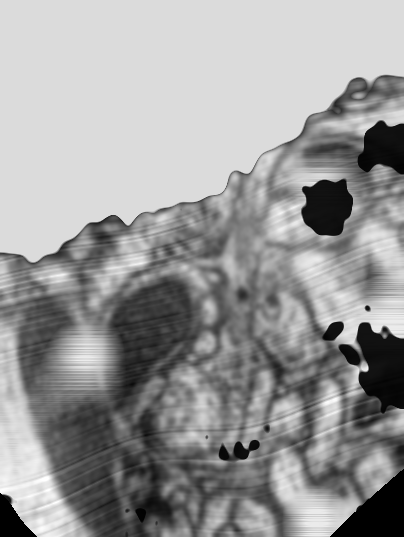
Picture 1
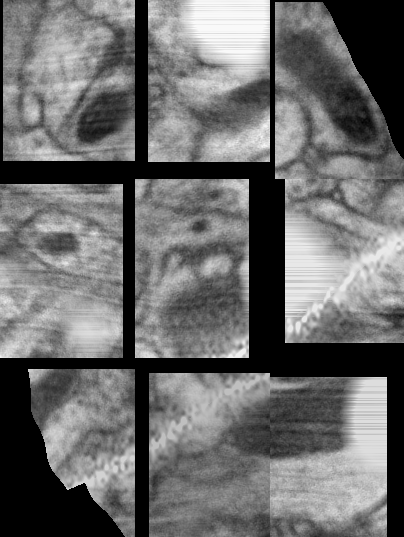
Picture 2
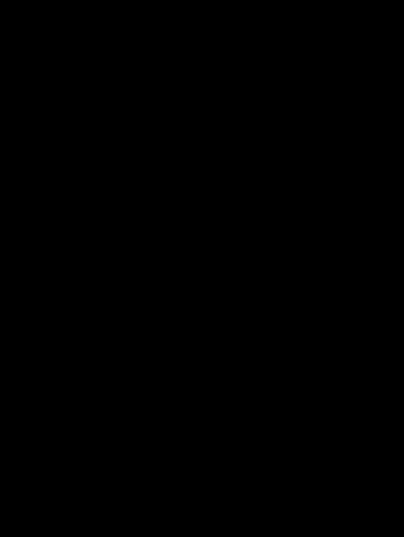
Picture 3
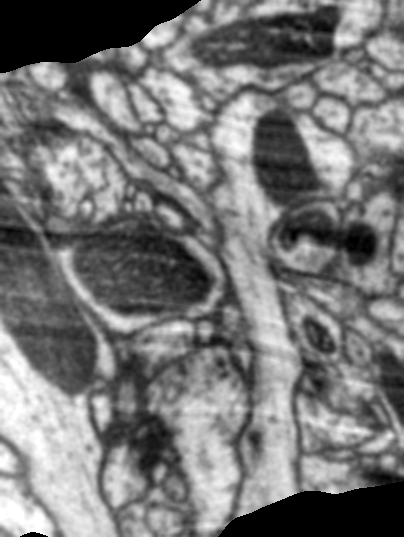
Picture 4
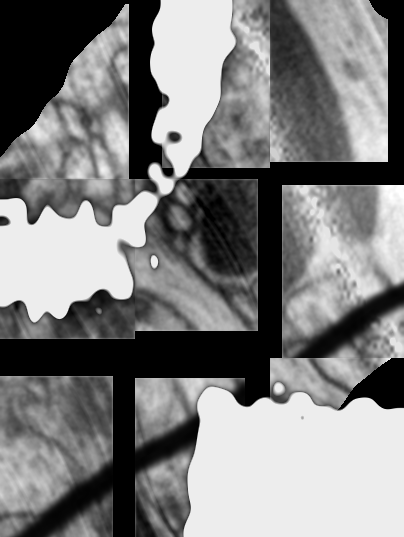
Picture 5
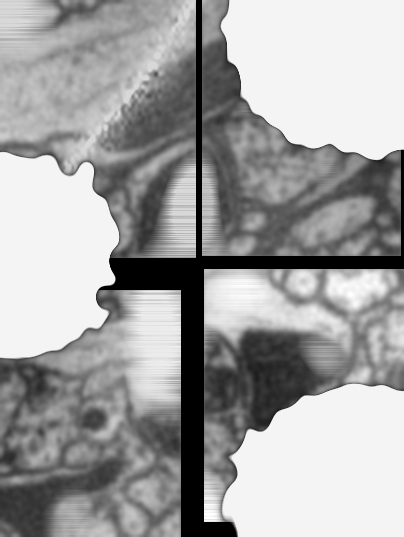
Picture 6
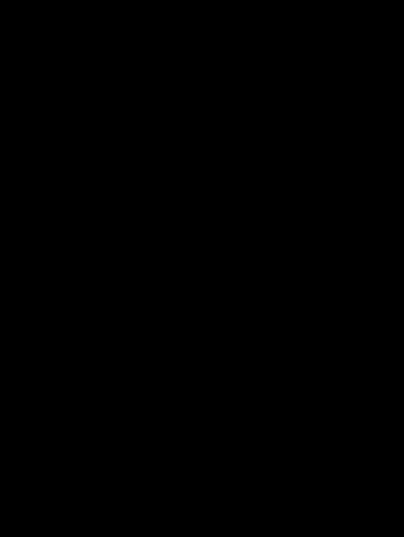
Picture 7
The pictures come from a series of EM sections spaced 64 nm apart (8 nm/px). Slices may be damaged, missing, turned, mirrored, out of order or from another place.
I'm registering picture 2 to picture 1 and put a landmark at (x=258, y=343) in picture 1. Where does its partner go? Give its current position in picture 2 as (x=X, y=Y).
(x=295, y=204)

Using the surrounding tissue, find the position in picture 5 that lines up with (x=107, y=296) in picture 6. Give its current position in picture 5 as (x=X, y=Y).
(x=251, y=296)

